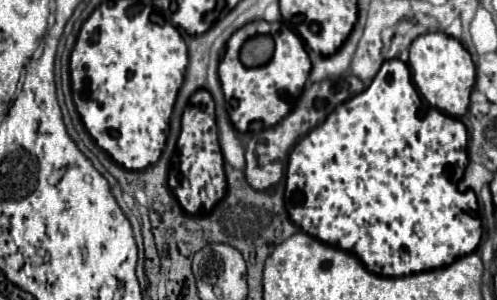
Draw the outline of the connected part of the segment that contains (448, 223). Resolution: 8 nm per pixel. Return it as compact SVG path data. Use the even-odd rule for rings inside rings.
M391 59L361 95L341 103L325 123L293 147L285 177L285 209L301 231L325 245L349 251L375 275L399 277L447 267L453 259L473 253L481 239L477 197L469 187L461 191L465 167L465 125L427 105L411 81L409 67Z

